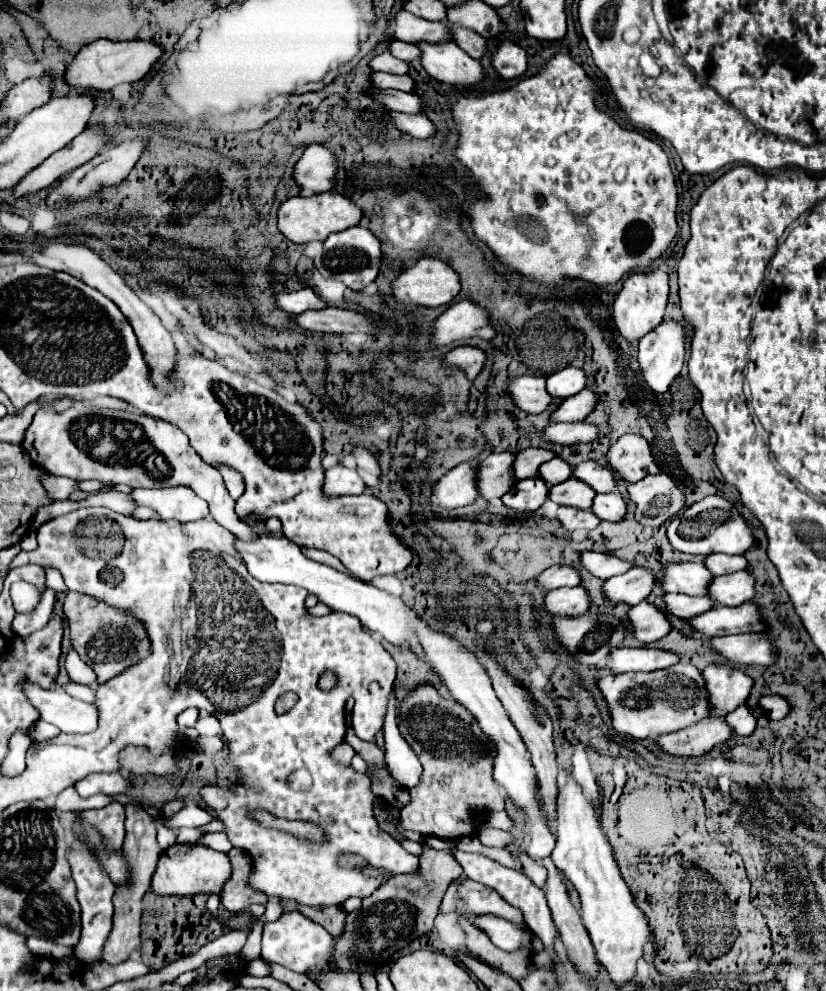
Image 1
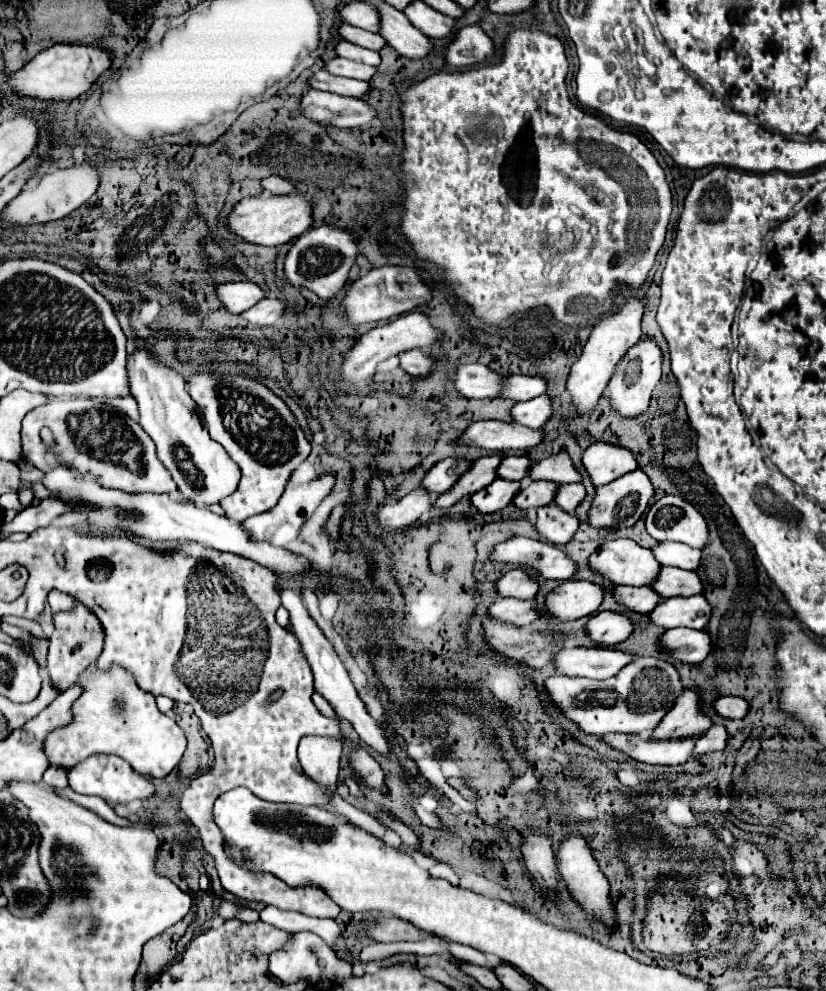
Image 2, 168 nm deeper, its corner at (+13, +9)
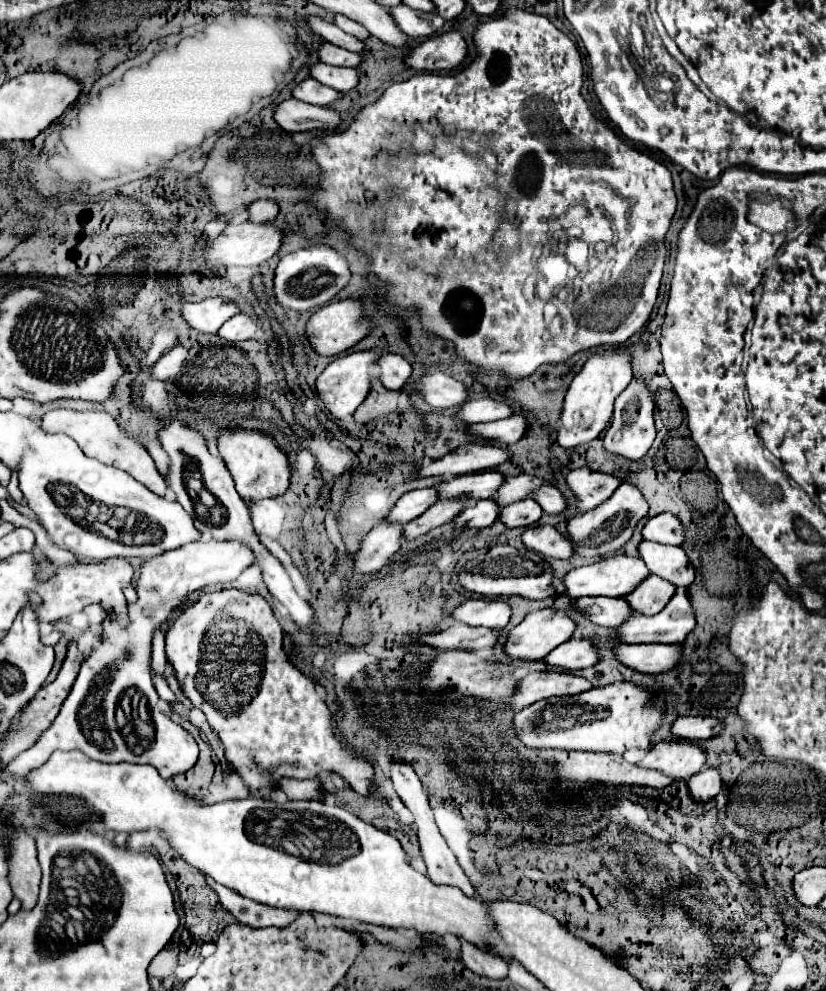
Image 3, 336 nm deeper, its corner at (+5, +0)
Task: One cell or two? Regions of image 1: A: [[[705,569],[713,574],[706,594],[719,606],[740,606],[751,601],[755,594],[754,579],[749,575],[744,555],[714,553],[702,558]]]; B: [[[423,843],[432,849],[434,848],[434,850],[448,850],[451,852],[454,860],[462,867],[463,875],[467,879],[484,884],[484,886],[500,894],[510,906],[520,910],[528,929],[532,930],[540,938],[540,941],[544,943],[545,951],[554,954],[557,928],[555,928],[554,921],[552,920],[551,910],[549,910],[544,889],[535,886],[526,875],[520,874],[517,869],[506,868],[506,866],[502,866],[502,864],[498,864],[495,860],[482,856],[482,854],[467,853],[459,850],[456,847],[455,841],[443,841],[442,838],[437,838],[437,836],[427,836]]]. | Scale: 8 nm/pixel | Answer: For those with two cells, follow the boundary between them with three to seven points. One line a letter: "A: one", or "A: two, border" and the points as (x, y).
A: two, border (744, 569), (728, 573), (713, 577)
B: one

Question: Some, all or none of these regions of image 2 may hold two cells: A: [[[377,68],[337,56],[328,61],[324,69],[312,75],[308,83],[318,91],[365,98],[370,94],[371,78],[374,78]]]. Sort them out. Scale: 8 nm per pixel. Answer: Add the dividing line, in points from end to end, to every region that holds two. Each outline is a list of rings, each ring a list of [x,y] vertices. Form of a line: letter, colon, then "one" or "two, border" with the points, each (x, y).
A: two, border (323, 69), (342, 76), (360, 78), (370, 82)

